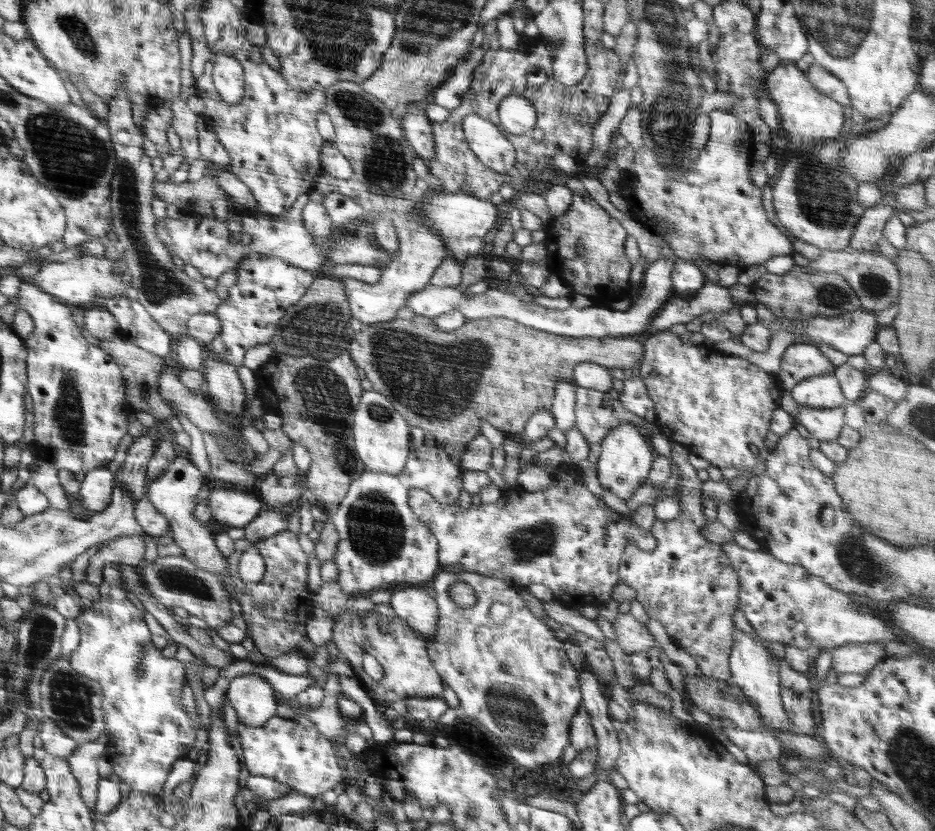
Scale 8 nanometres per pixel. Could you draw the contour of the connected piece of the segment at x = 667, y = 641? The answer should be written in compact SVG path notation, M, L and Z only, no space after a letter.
M649 617L647 627L648 631L652 633L655 637L654 639L656 639L659 646L662 647L663 652L673 664L678 666L680 670L690 672L690 674L702 675L702 671L698 669L698 663L684 649L677 645L677 642L670 637L658 620Z

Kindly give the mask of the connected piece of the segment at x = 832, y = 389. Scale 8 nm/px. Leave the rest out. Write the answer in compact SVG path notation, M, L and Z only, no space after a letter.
M834 373L816 375L800 381L790 389L792 398L797 402L798 408L806 405L814 408L834 408L848 402L842 392L840 383Z

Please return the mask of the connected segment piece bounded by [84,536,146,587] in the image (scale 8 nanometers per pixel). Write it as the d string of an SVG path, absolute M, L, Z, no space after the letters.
M141 536L116 537L99 548L92 557L86 569L86 582L103 586L102 570L116 562L133 565L137 568L143 562L146 552Z

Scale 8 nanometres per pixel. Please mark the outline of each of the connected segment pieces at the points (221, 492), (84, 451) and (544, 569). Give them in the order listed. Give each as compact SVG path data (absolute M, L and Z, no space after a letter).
M213 487L204 500L212 512L212 518L230 525L245 527L262 510L262 502L244 491Z
M22 274L17 298L19 306L33 319L34 331L26 337L28 346L28 392L34 407L35 457L51 463L56 470L66 469L87 473L90 469L113 464L113 457L123 436L128 434L128 416L132 410L126 401L126 387L122 371L113 358L99 346L88 343L71 316L72 307L56 302L34 283L28 283Z
M550 473L550 485L544 490L527 491L514 486L503 491L500 500L492 503L471 503L464 509L458 502L442 505L424 489L410 488L408 505L436 537L439 564L462 566L466 572L476 572L480 576L496 578L514 588L527 588L530 584L544 584L552 590L554 601L568 608L578 610L581 606L596 605L599 608L612 600L614 586L622 582L618 568L628 540L634 540L642 550L652 550L656 537L596 497L578 478L572 488L568 488Z

